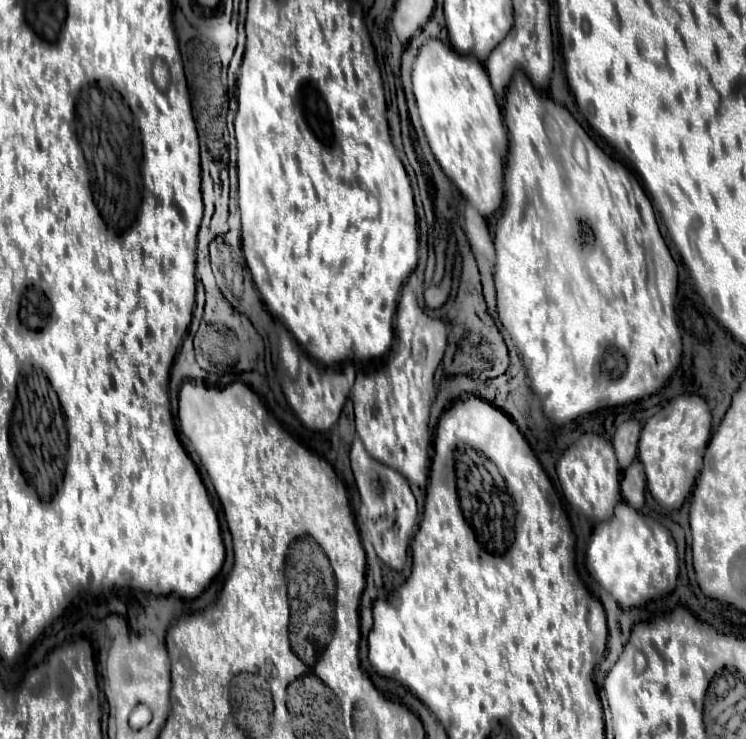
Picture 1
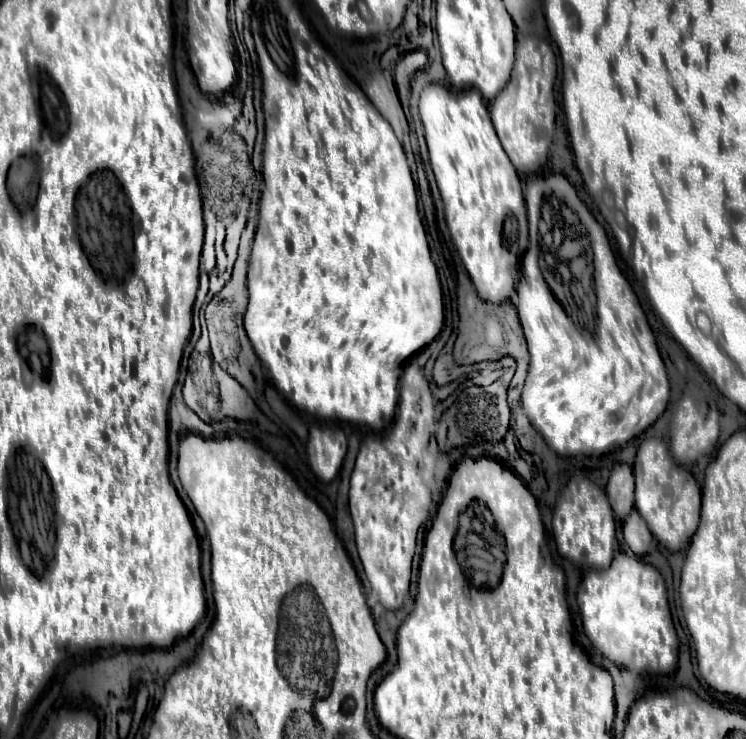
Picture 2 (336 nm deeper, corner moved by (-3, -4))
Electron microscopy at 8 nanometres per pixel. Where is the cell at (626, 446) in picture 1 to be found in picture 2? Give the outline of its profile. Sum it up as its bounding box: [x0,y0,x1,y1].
[607,464,635,520]

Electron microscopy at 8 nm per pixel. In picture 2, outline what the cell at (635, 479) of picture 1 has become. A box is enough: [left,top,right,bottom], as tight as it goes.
[623,508,653,554]

